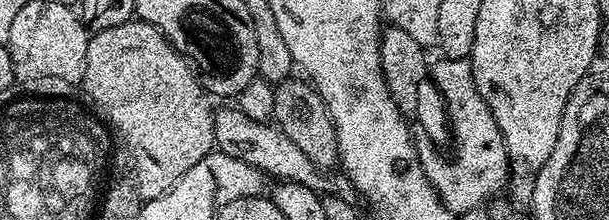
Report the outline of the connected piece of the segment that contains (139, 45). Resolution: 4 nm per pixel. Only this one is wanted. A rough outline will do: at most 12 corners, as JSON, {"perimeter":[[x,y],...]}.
{"perimeter":[[147,21],[88,38],[81,89],[150,199],[212,152],[194,64]]}

